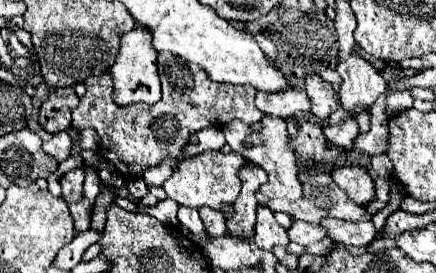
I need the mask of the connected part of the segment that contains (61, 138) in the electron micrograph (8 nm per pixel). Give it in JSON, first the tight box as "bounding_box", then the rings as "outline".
{"bounding_box":[44,132,72,162],"outline":[[[68,132],[54,134],[52,140],[44,142],[44,150],[46,150],[48,154],[52,154],[58,162],[62,162],[62,160],[68,158],[68,154],[70,154],[70,146],[72,146],[72,142],[70,142],[70,134],[68,134]]]}

